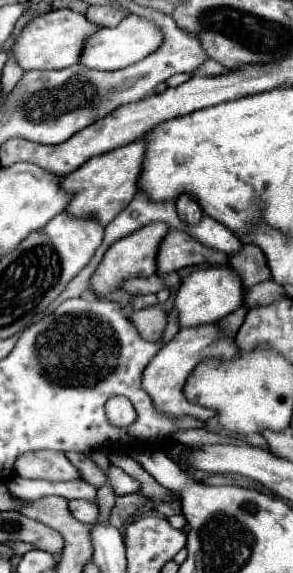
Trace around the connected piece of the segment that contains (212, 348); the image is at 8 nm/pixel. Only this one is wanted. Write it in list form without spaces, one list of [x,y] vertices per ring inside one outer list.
[[[202,323],[202,327],[186,327],[186,331],[180,331],[148,363],[148,367],[144,369],[144,375],[142,375],[142,387],[146,389],[146,393],[150,393],[158,411],[162,411],[166,415],[174,415],[174,417],[190,415],[190,417],[196,417],[200,421],[208,421],[210,417],[216,415],[214,409],[200,407],[198,403],[192,403],[184,397],[186,379],[190,377],[194,367],[202,361],[208,361],[212,357],[226,361],[226,359],[234,359],[236,355],[238,355],[238,347],[234,343],[234,337],[228,337],[224,333],[224,329],[218,327],[218,323]]]

